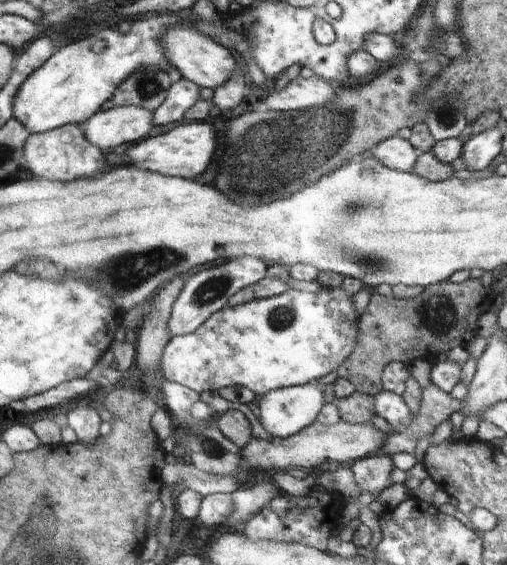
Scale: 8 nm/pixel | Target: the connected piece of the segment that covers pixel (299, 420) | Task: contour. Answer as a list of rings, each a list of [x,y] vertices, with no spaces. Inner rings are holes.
[[[318,380],[300,386],[281,388],[261,396],[259,402],[260,423],[272,436],[287,437],[301,431],[301,428],[316,421],[321,408],[325,405],[325,387]]]

